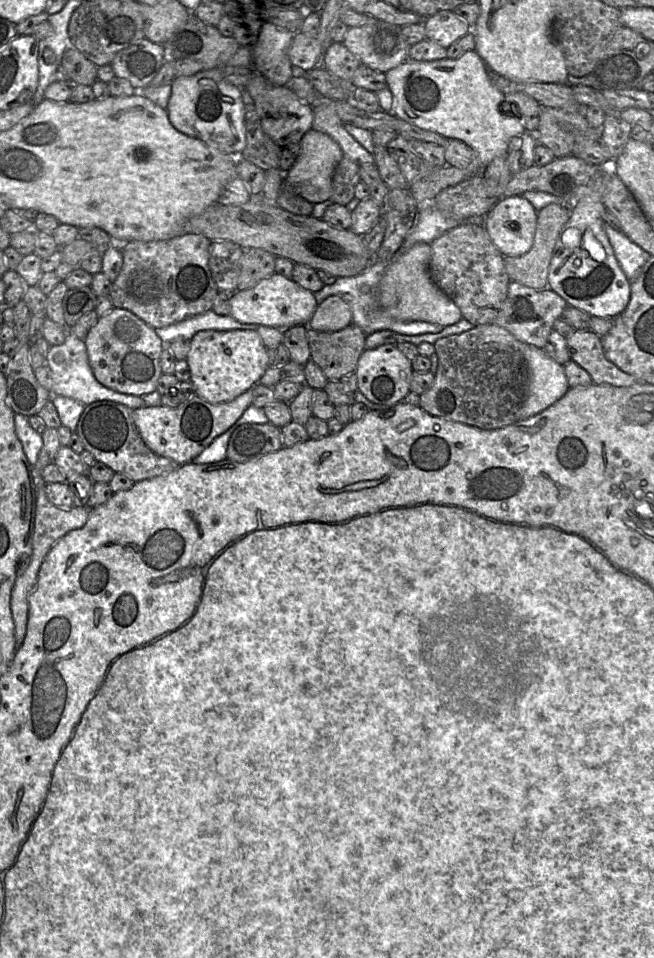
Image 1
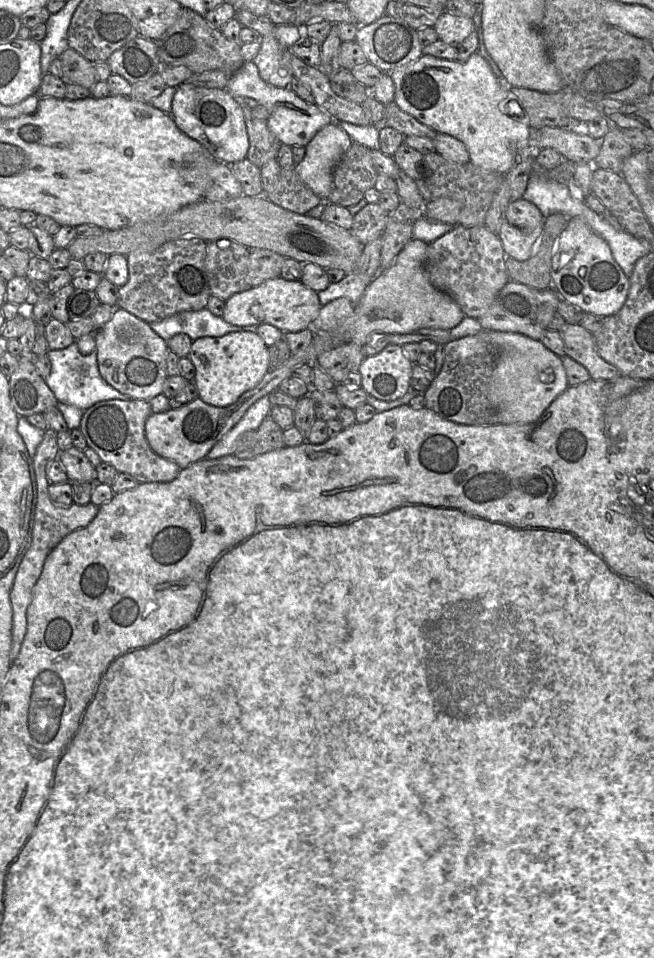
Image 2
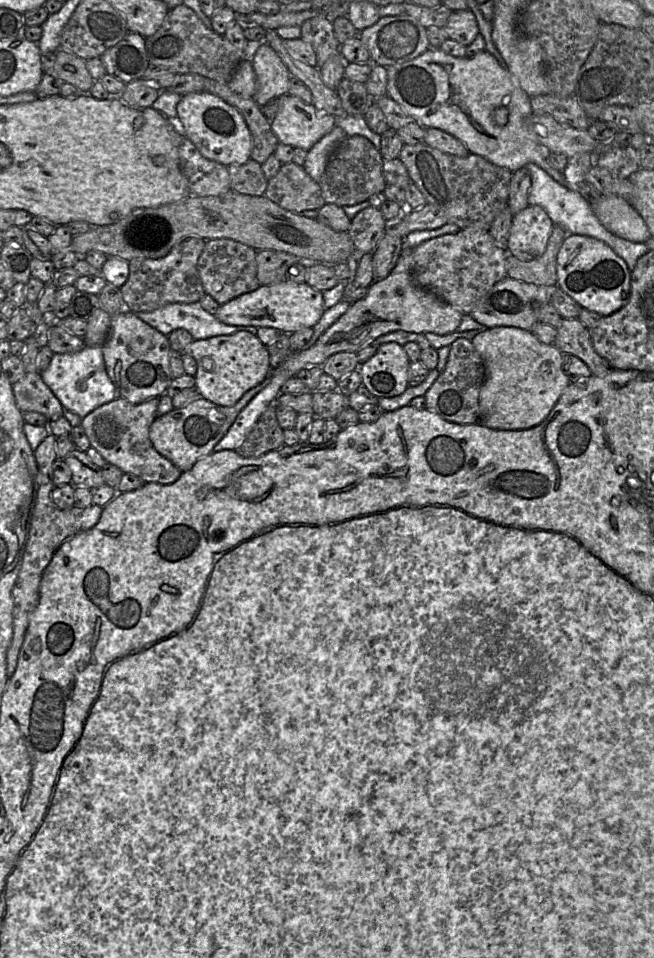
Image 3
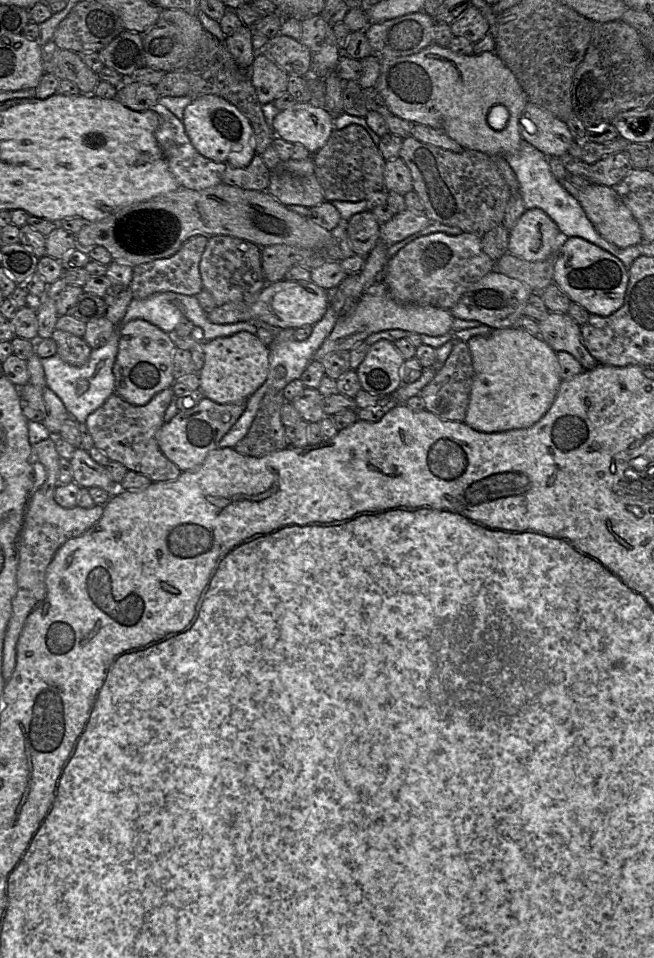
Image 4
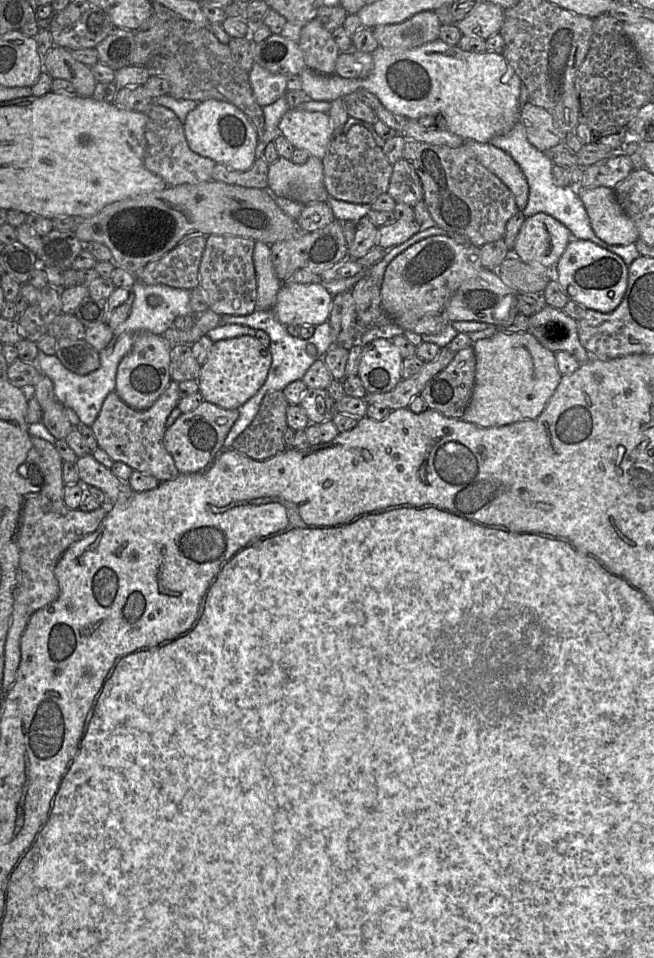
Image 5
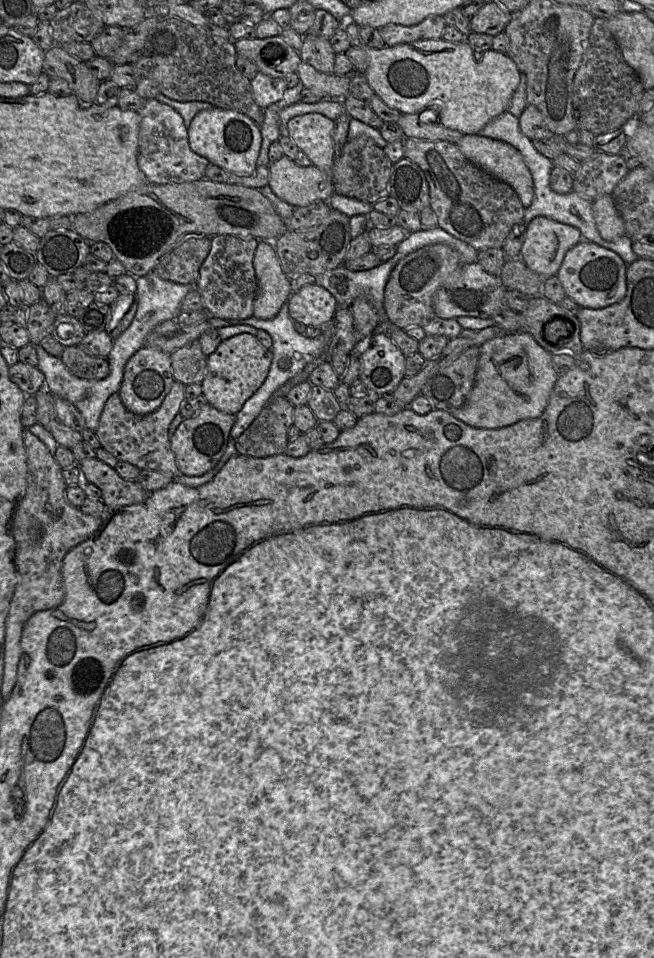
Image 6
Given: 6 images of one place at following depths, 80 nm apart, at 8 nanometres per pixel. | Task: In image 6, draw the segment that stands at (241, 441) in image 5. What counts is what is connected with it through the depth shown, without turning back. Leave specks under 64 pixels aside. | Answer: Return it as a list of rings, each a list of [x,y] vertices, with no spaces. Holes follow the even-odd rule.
[[[272,396],[235,442],[238,454],[266,458],[283,454],[295,406],[286,396]]]

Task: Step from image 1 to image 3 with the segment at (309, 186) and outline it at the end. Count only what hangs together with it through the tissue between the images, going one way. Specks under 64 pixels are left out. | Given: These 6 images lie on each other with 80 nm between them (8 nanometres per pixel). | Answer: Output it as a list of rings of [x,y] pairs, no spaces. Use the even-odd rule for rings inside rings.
[[[335,126],[307,151],[307,156],[302,166],[318,184],[332,153],[347,137],[347,134],[340,127]]]

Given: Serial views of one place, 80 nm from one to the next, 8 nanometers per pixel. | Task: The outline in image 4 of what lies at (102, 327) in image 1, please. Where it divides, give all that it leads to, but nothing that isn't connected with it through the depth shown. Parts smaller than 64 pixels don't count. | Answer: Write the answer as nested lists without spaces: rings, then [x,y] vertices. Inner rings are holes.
[[[134,319],[118,325],[118,332],[118,352],[113,365],[115,393],[132,405],[145,405],[154,395],[171,387],[175,381],[173,377],[175,344],[172,335],[143,319]]]

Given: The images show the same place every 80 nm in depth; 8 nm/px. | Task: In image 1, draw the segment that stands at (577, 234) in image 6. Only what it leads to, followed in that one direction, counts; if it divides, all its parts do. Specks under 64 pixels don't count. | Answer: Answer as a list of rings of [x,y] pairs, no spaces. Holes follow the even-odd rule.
[[[522,195],[500,199],[483,218],[483,226],[503,256],[527,253],[534,242],[538,212]]]

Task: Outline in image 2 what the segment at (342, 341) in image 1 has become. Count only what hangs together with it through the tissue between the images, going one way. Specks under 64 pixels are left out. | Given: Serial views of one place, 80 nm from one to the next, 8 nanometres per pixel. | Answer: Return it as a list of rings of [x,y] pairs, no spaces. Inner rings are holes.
[[[345,343],[318,355],[314,364],[340,384],[350,373],[359,370],[364,358],[363,347]]]

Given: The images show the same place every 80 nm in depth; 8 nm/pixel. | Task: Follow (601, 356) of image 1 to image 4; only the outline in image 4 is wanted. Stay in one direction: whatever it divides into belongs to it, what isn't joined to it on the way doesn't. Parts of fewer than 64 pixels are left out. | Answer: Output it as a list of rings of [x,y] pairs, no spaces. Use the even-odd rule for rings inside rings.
[[[550,312],[548,316],[539,321],[540,334],[539,337],[545,341],[556,353],[567,352],[578,360],[584,370],[591,370],[599,365],[598,361],[589,353],[582,343],[581,326],[579,326],[566,313]]]

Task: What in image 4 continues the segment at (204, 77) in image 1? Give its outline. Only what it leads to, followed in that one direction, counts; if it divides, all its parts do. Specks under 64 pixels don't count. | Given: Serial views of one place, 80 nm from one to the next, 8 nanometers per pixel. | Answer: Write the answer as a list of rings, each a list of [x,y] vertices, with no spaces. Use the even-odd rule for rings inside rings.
[[[208,94],[194,98],[184,109],[182,123],[195,150],[214,162],[245,168],[255,155],[255,140],[249,120],[219,96]]]

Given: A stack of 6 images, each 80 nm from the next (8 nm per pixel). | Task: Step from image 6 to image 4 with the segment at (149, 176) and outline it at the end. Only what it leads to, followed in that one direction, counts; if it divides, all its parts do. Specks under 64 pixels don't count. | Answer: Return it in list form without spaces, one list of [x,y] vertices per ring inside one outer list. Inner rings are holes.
[[[157,103],[151,109],[160,117],[160,124],[155,131],[156,141],[179,187],[199,191],[222,183],[221,175],[227,165],[214,162],[199,154],[187,137],[182,121],[167,108]]]

